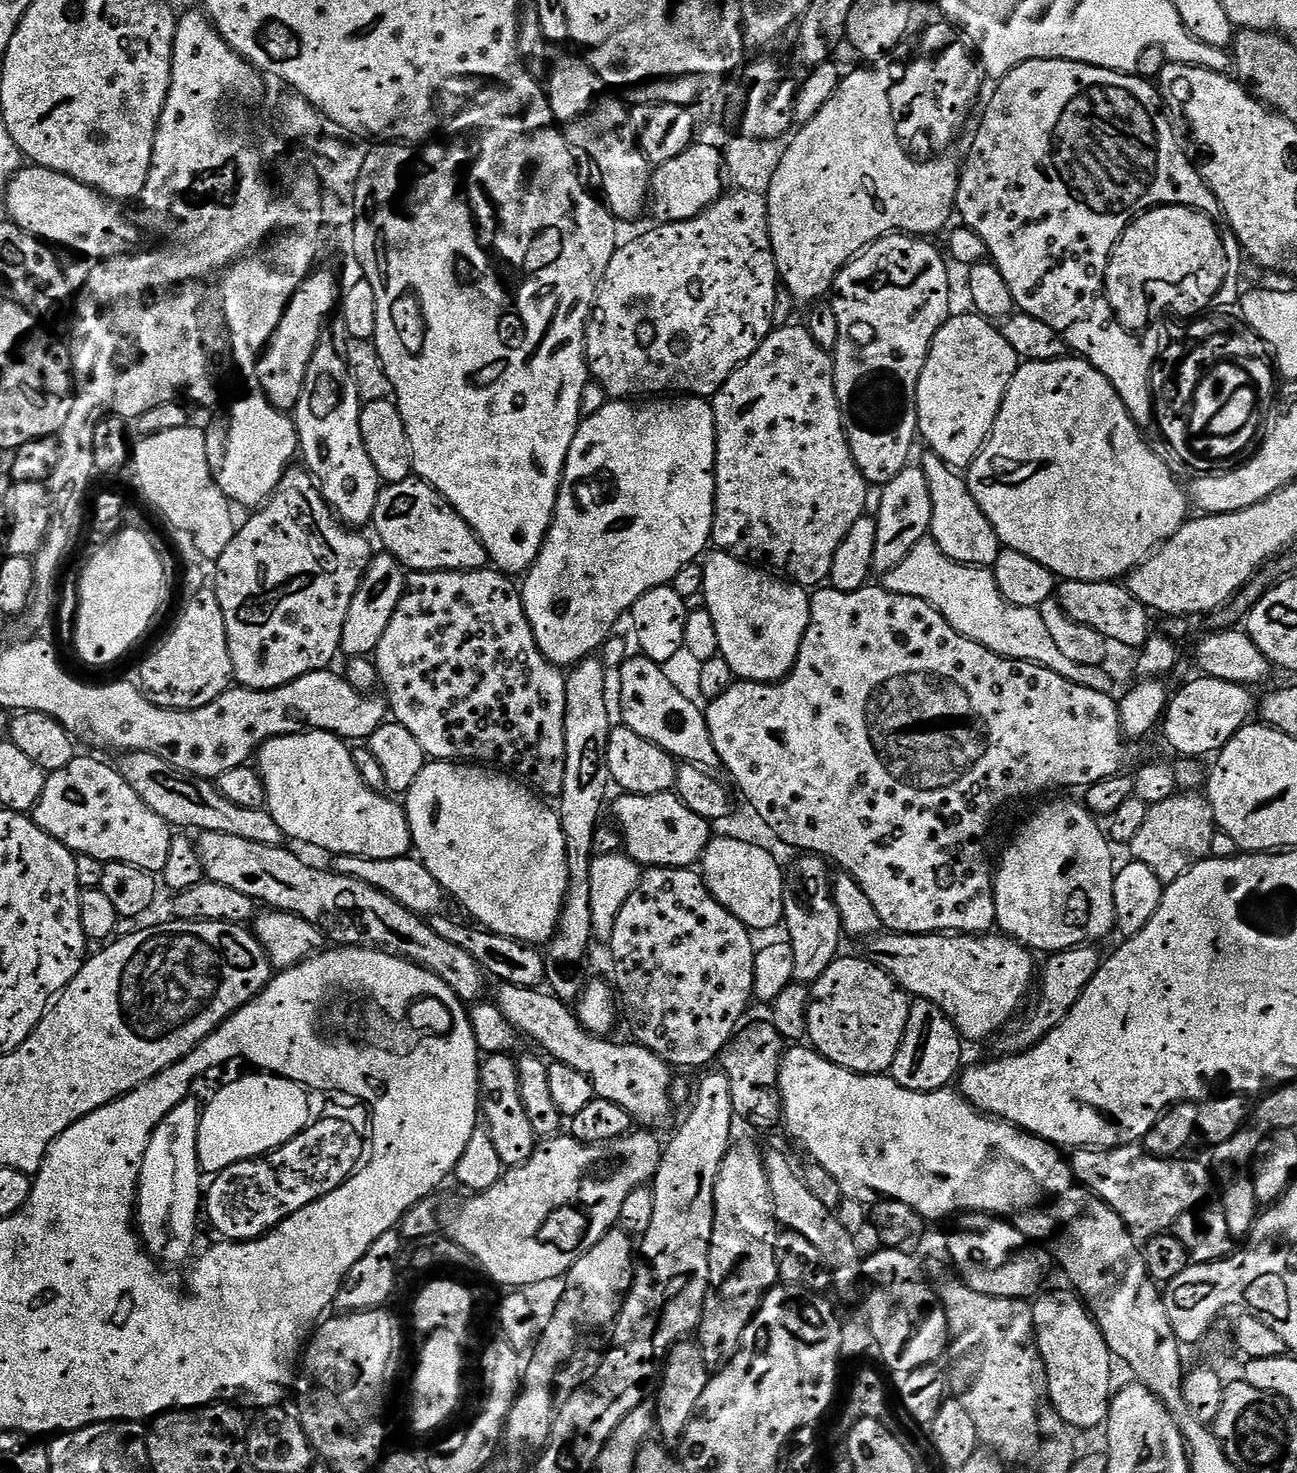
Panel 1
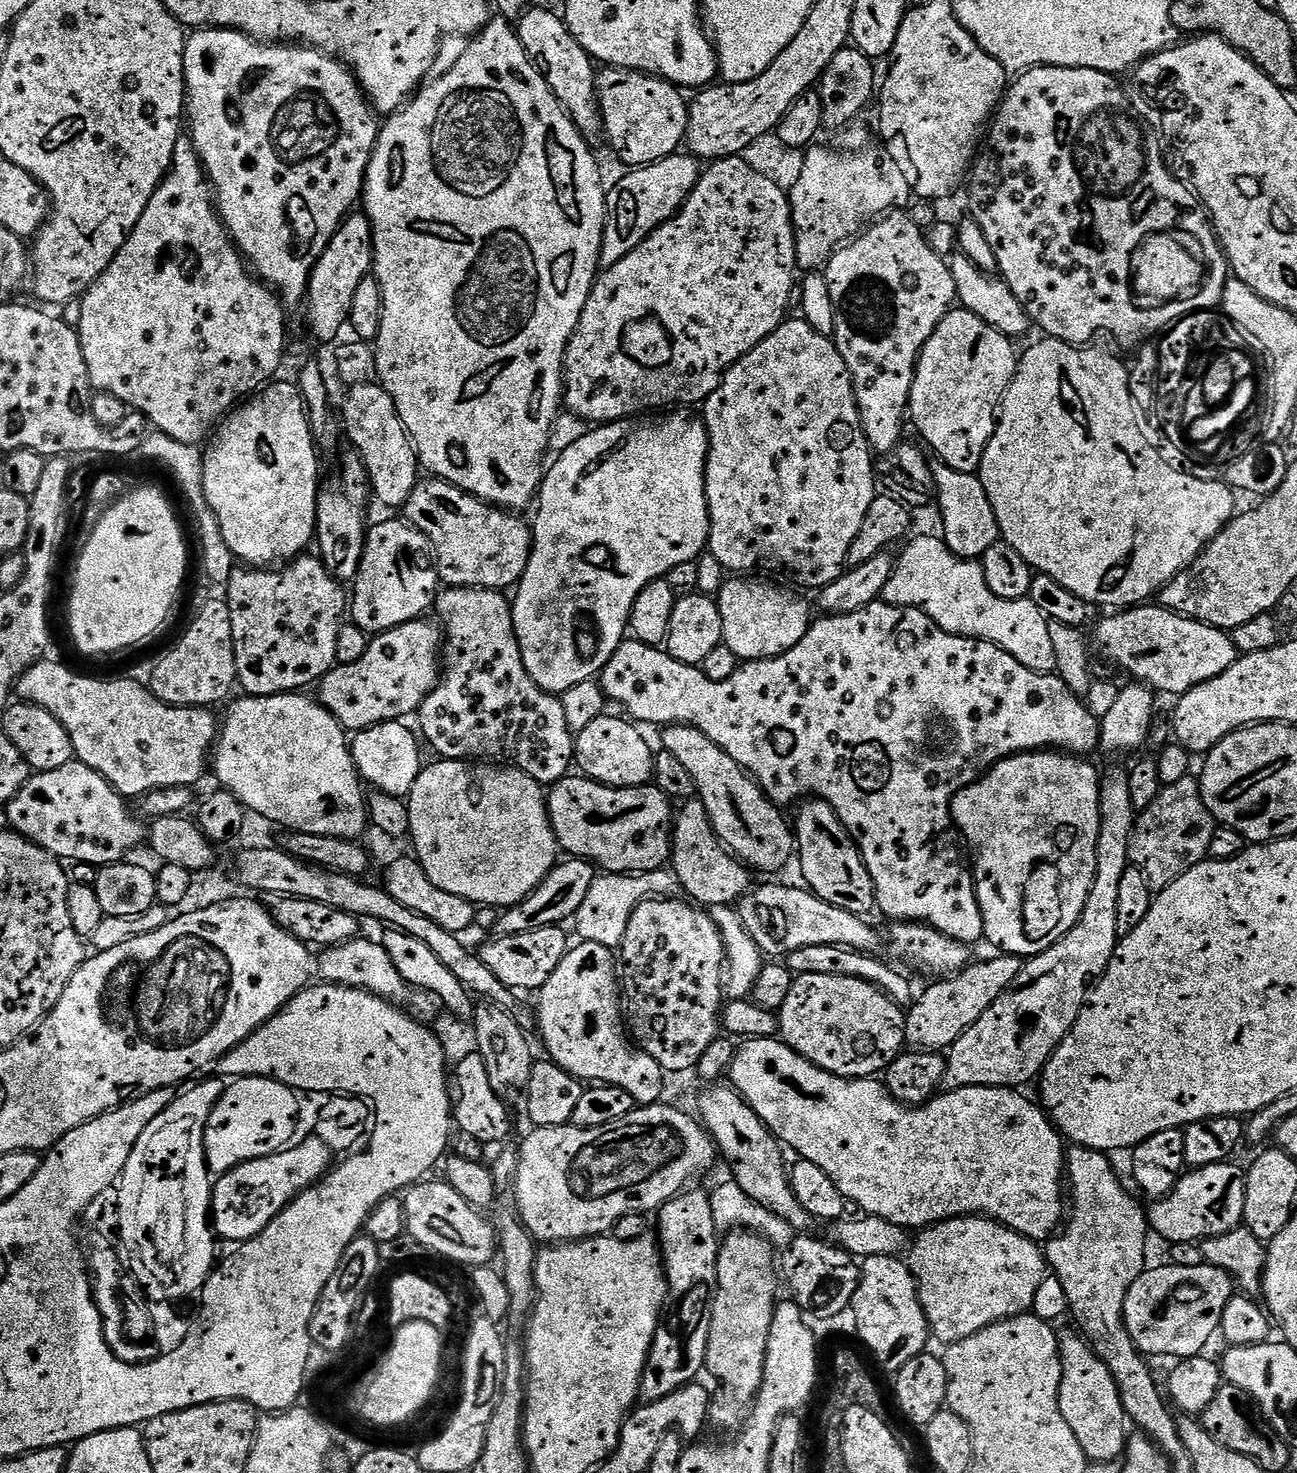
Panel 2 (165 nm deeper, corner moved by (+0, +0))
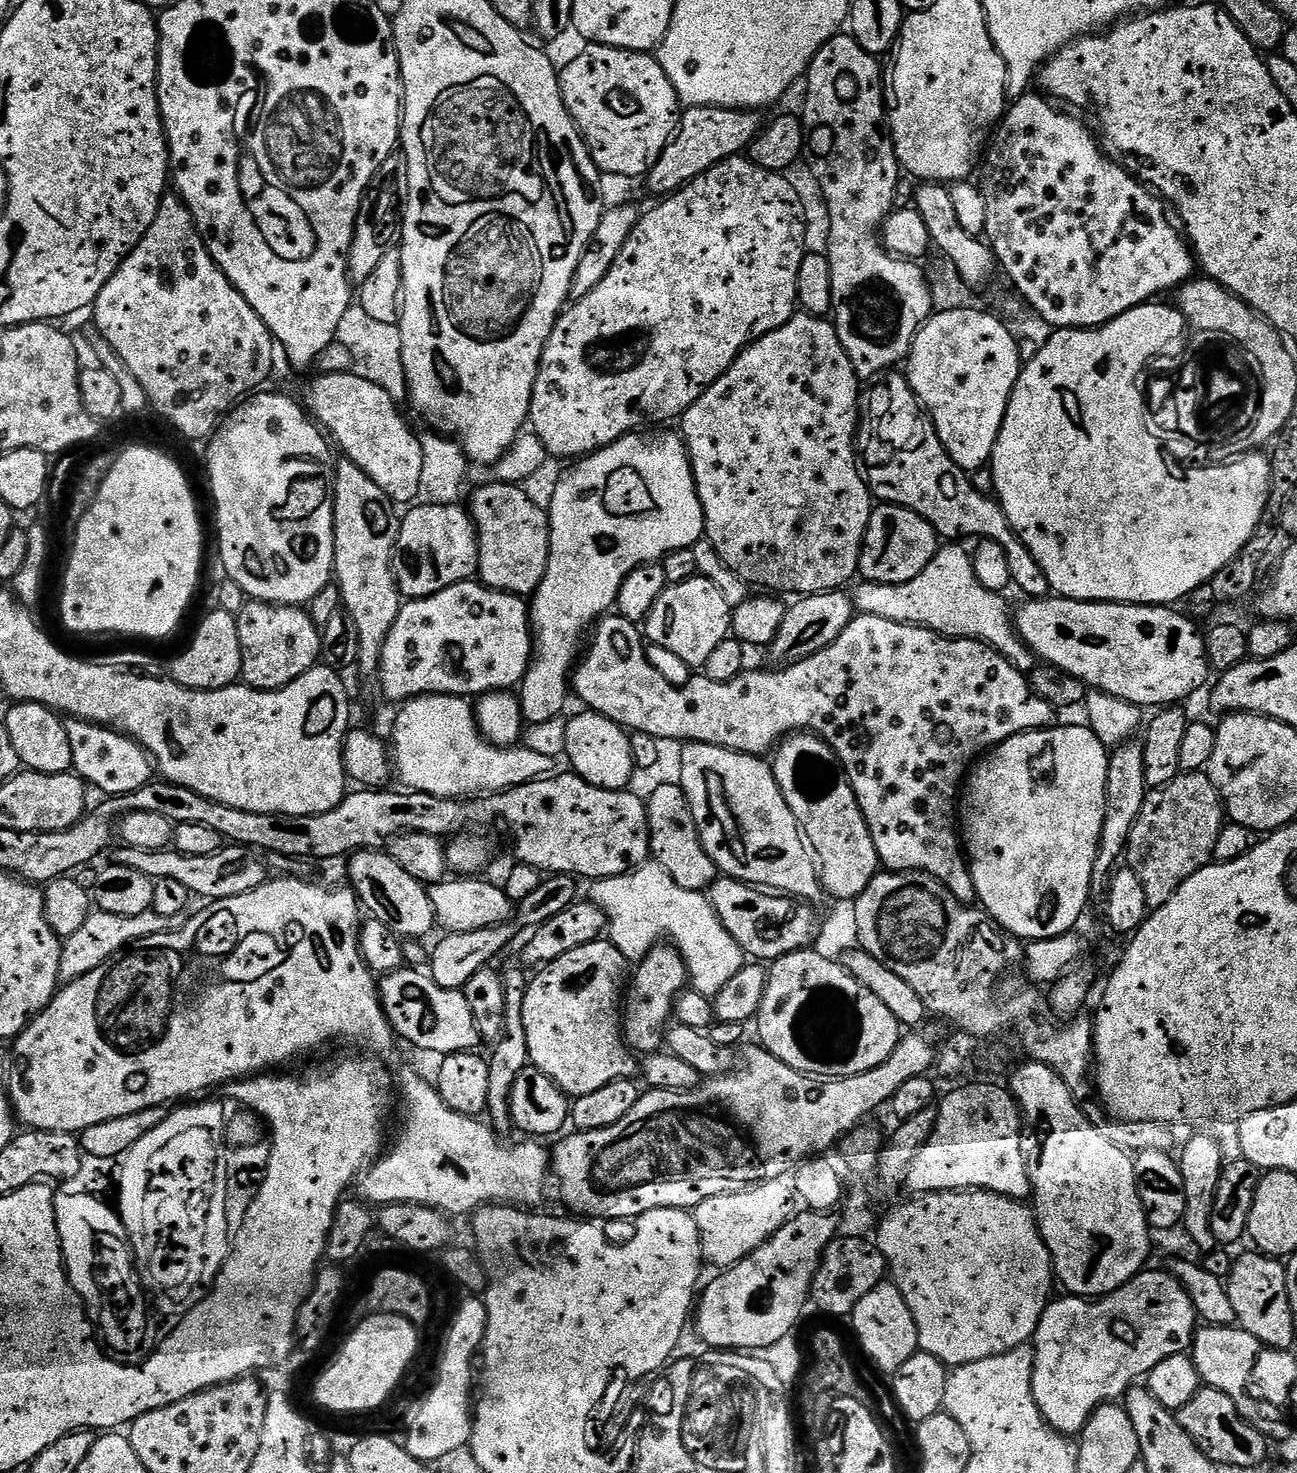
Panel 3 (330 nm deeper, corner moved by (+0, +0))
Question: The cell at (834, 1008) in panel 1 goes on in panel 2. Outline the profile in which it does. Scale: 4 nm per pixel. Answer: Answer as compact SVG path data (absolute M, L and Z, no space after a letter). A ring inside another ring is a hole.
M804 970L793 979L790 994L778 1013L779 1035L802 1058L835 1076L876 1078L889 1068L905 1047L905 1009L870 982L832 970Z

